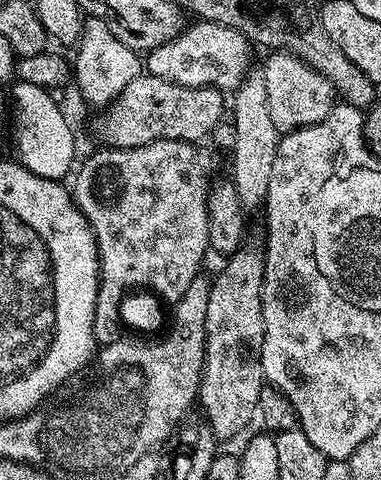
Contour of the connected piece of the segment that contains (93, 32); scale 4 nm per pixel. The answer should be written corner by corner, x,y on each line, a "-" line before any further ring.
107,19
84,20
84,30
80,33
78,49
80,53
74,60
74,84
80,87
80,96
88,104
103,109
111,105
116,95
127,86
135,76
141,75
142,60
136,49
131,48
116,35

